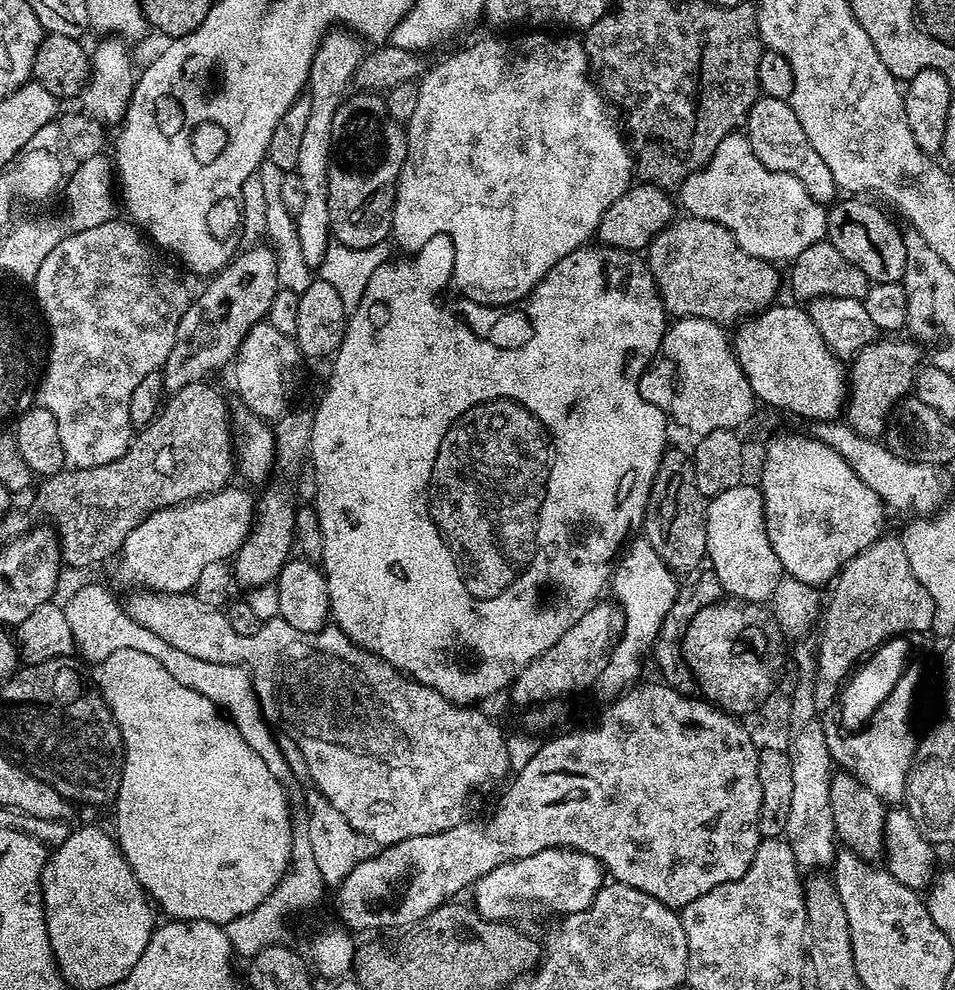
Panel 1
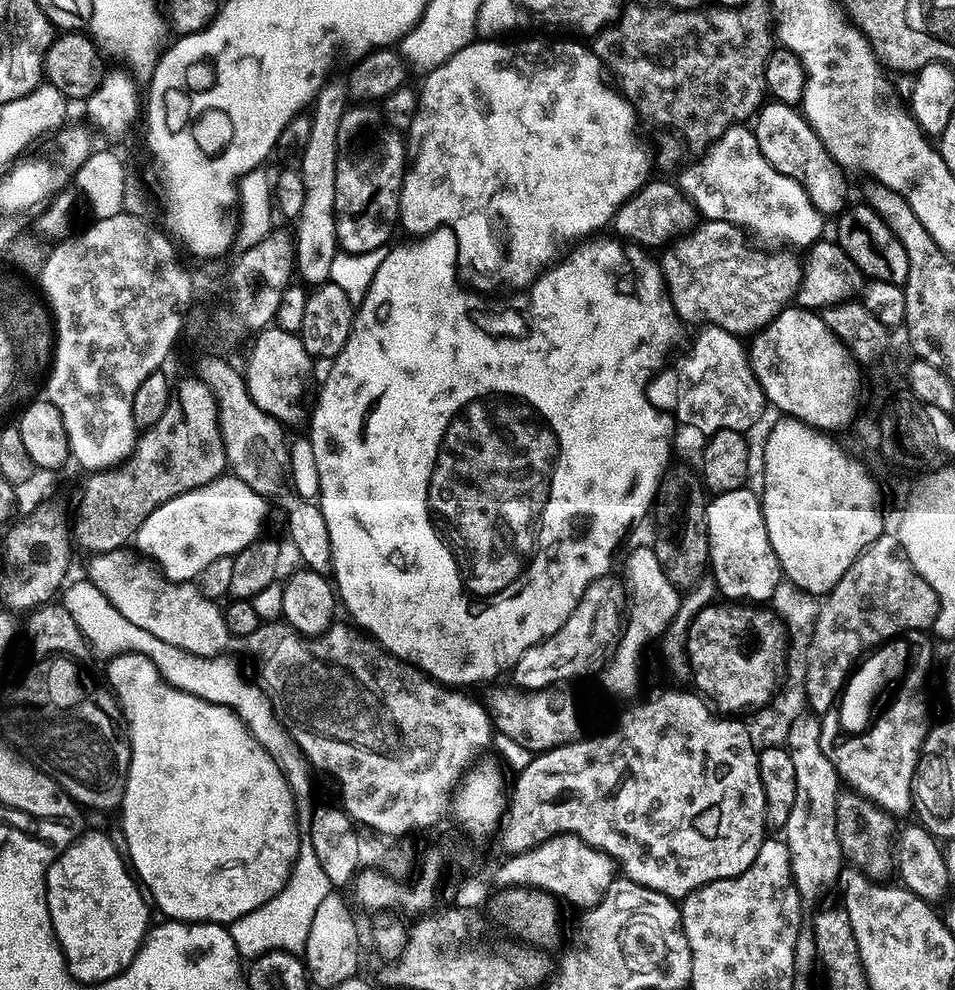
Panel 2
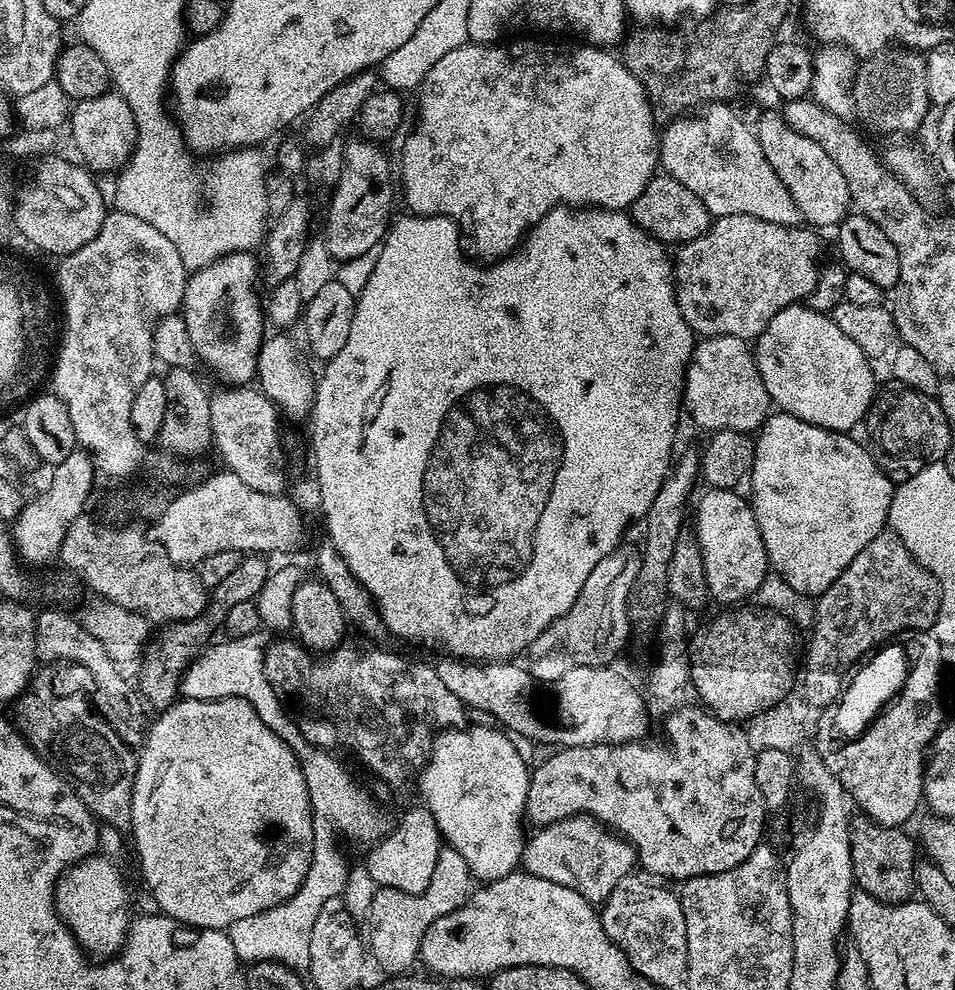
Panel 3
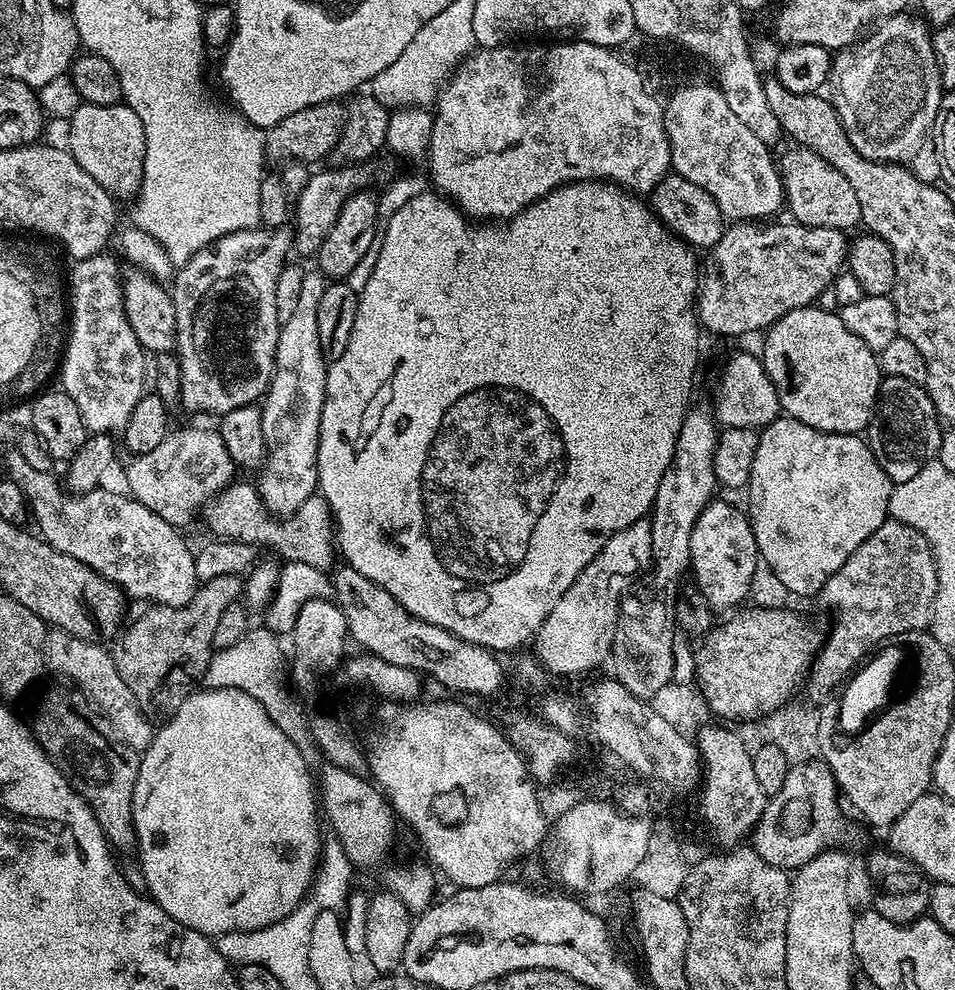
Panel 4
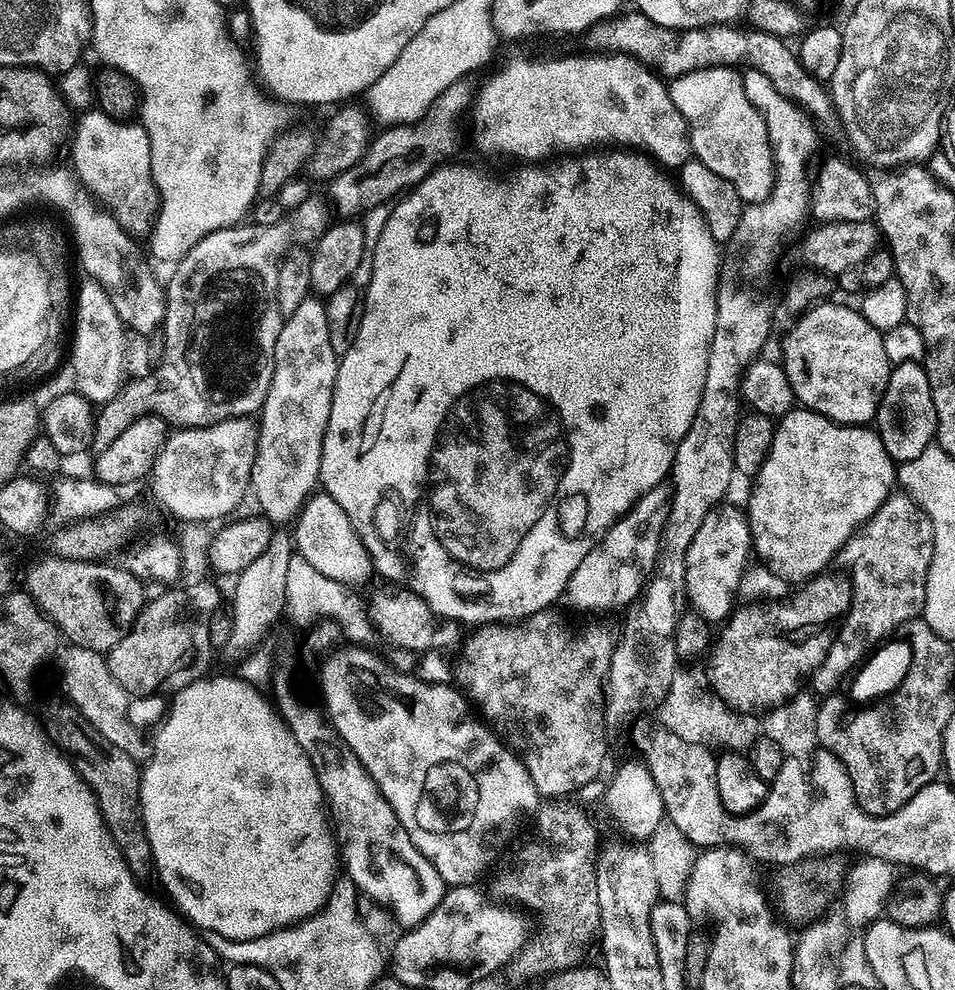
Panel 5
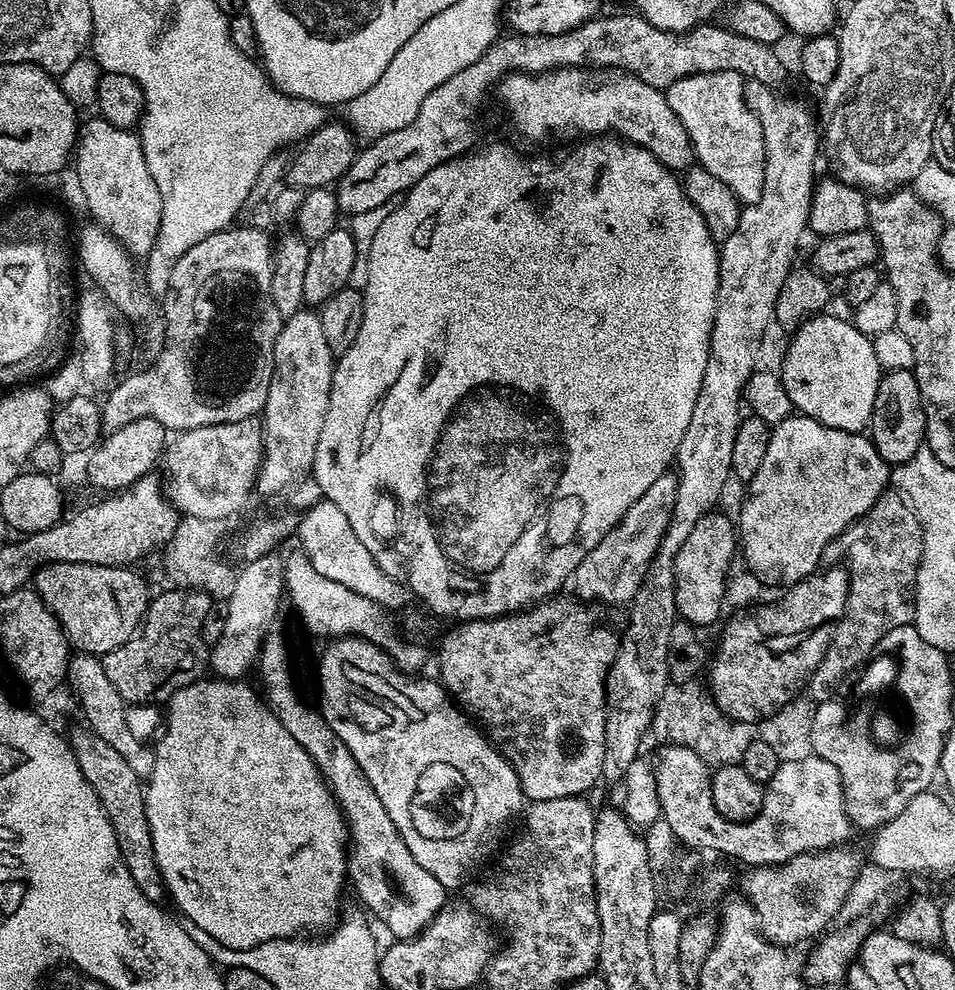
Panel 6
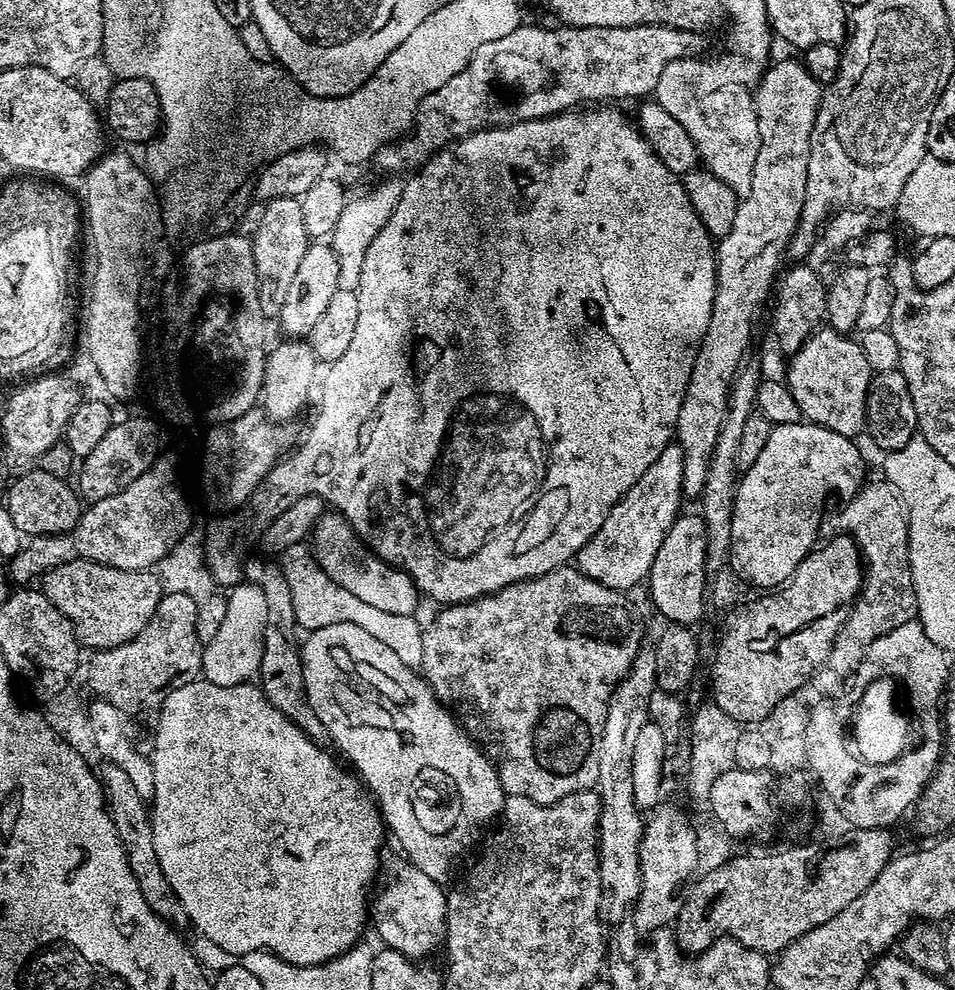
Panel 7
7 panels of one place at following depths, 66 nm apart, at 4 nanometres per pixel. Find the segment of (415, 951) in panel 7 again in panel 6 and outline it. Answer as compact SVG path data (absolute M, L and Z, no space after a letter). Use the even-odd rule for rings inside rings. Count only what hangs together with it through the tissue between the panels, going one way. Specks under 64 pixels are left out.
M332 736L332 740L304 740L301 746L320 767L344 813L350 837L351 885L353 882L365 906L393 932L396 940L412 940L440 913L440 907L446 902L446 889L414 858L382 804L382 798L378 798L374 786L370 786L346 742L342 742L342 738L336 740L337 736Z

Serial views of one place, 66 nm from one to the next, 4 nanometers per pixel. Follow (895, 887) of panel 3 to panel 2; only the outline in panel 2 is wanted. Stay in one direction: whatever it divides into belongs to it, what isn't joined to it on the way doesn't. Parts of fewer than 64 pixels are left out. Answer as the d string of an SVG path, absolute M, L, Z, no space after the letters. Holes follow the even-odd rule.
M851 790L841 791L836 803L836 825L838 826L838 842L845 861L855 871L877 882L887 881L888 875L894 872L894 841L898 836L897 821L888 812L884 812Z

